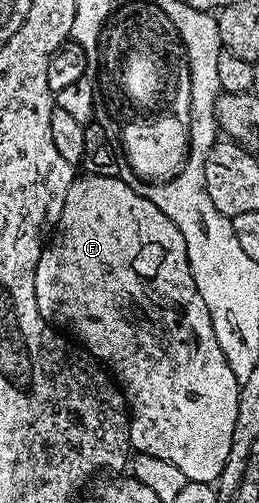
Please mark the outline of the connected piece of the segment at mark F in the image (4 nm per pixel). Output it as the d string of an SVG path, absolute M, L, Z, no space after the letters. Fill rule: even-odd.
M79 175L68 190L68 198L64 202L56 235L49 241L48 246L42 249L42 257L36 266L34 289L36 306L46 323L57 326L76 338L81 347L108 369L111 377L122 389L130 417L131 449L138 454L152 454L152 458L164 458L164 462L172 462L172 466L177 466L183 472L186 481L214 484L224 470L224 462L228 462L228 450L232 450L232 430L236 426L240 382L236 374L232 374L232 366L228 366L228 358L224 358L220 342L216 342L216 330L212 330L212 318L208 314L208 306L204 298L200 298L200 290L196 290L196 282L192 278L186 253L184 234L180 234L178 227L167 216L160 214L160 210L156 210L156 206L148 202L148 198L136 194L132 186L128 186L117 176Z

